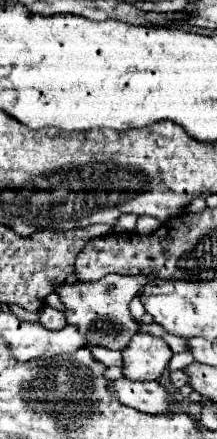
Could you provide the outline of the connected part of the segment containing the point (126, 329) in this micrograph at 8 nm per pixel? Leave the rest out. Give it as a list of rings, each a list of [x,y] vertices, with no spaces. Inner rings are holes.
[[[106,275],[100,281],[90,281],[90,283],[76,281],[72,285],[68,285],[64,281],[64,283],[56,285],[54,291],[58,293],[60,301],[66,307],[64,309],[66,321],[68,323],[76,323],[80,327],[80,333],[88,339],[90,345],[122,351],[130,343],[132,335],[138,333],[138,325],[134,323],[128,305],[138,293],[140,284],[145,281],[143,277],[141,279],[139,276],[145,275]]]

